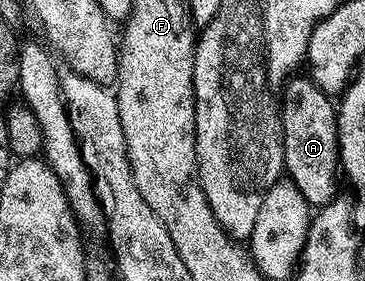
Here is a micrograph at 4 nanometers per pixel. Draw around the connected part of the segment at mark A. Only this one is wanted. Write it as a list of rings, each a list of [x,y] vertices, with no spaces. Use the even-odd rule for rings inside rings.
[[[309,76],[286,79],[281,90],[279,119],[283,129],[283,168],[290,185],[296,186],[312,208],[327,205],[336,197],[335,173],[341,170],[339,160],[339,124],[337,106]]]

